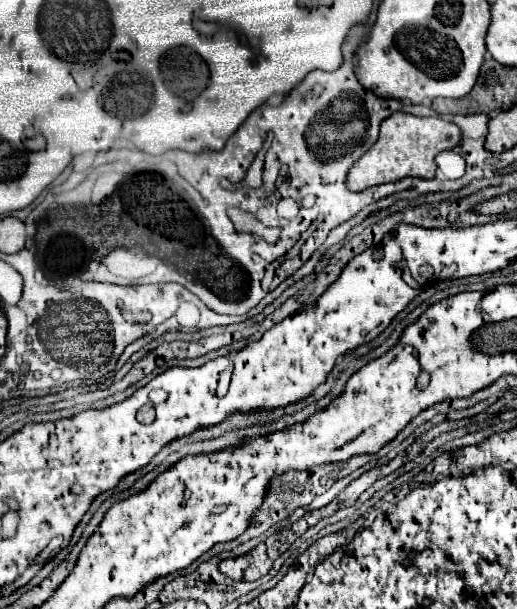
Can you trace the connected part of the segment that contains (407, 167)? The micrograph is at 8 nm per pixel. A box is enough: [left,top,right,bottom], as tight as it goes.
[346,112,460,192]

